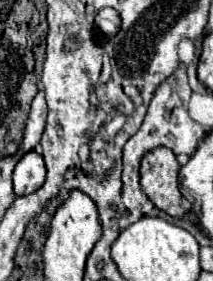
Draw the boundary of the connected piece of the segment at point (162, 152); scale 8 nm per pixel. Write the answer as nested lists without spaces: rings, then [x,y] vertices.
[[[156,147],[156,151],[144,155],[140,165],[142,191],[158,209],[180,219],[190,211],[190,203],[178,189],[178,171],[176,155],[166,147]]]

